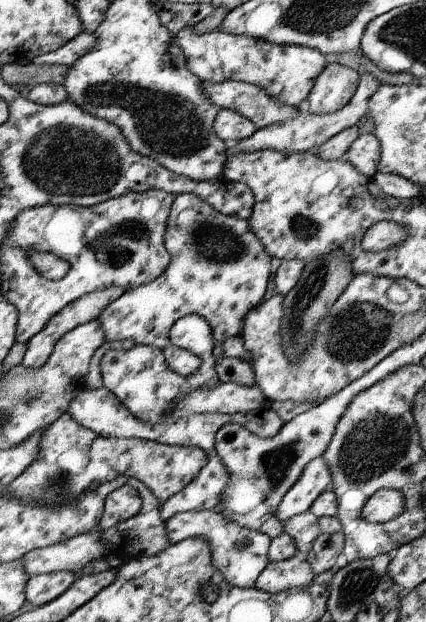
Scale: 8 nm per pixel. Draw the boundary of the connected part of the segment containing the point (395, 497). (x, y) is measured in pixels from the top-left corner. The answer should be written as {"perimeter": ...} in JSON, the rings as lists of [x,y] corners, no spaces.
{"perimeter":[[[383,488],[379,490],[366,504],[362,511],[362,516],[369,522],[391,523],[399,517],[405,517],[406,497],[398,490]]]}

